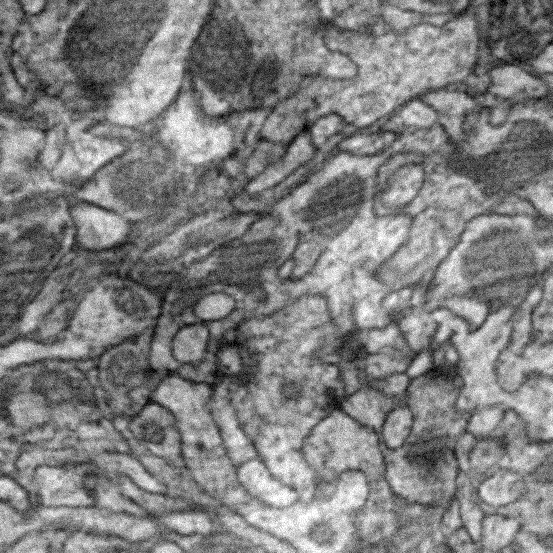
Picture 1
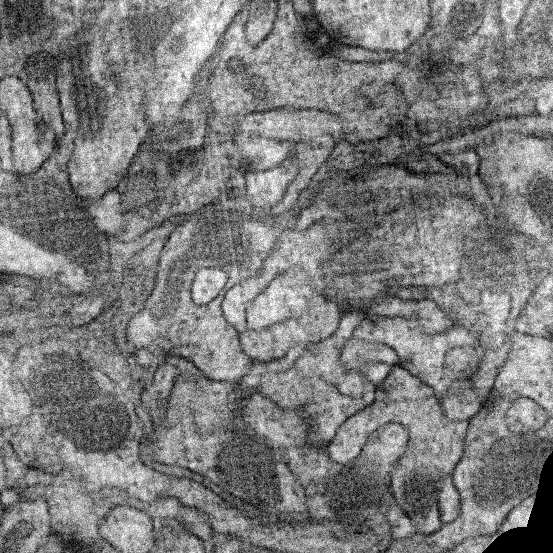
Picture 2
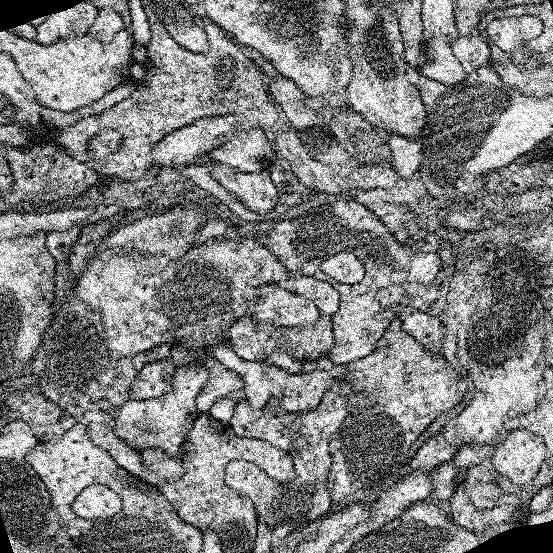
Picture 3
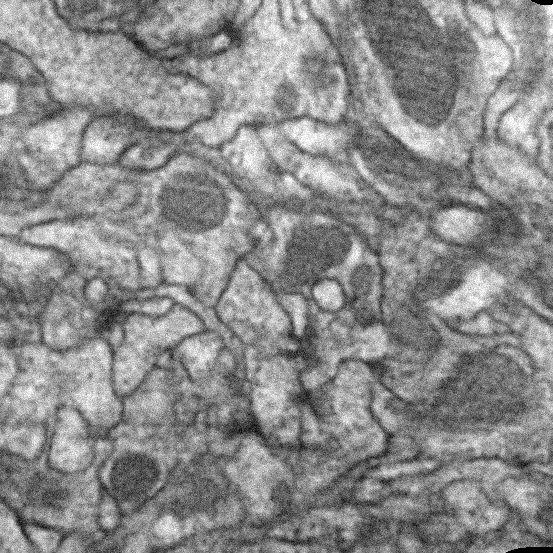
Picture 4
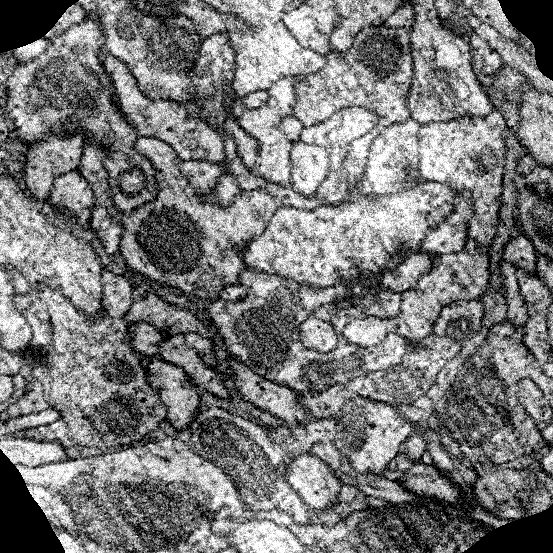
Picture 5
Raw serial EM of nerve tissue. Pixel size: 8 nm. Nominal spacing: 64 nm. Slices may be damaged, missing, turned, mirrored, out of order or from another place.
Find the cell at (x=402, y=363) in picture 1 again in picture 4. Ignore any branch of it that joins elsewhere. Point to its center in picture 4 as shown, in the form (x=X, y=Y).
(x=198, y=353)

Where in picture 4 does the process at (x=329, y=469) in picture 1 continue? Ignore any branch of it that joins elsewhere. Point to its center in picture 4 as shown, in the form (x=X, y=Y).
(x=227, y=424)

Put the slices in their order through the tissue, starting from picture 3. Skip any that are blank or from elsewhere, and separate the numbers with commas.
3, 2, 4, 5, 1

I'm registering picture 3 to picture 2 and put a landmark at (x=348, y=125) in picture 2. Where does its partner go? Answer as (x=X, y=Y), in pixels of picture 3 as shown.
(x=151, y=157)

